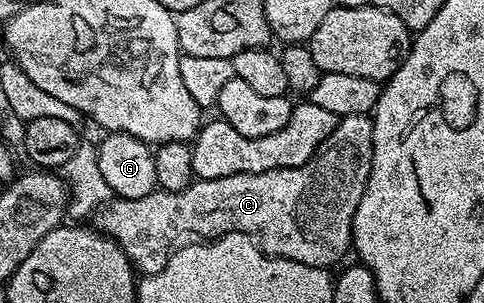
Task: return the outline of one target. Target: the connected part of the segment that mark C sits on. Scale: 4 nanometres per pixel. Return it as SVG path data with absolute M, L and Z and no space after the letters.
M367 114L348 115L339 120L338 126L332 131L332 135L328 135L328 139L324 139L324 143L320 143L318 150L312 155L312 159L308 163L304 163L300 167L292 167L291 169L273 169L272 171L264 171L263 173L241 173L240 175L228 175L220 179L208 179L207 181L193 180L190 186L179 193L169 193L163 189L155 188L153 193L144 195L140 199L124 199L123 197L111 199L97 210L92 217L93 228L99 233L113 239L117 245L122 248L124 255L131 263L131 266L139 274L149 275L159 273L165 265L170 261L170 255L175 248L176 243L201 243L204 241L212 241L215 237L223 237L229 233L249 233L251 237L257 239L261 246L262 252L268 257L283 257L289 261L296 263L304 263L308 267L316 267L317 269L329 270L330 265L334 265L347 252L352 249L352 234L354 231L354 212L360 203L360 199L364 195L364 189L368 183L368 175L372 167L372 155L374 154L374 144L372 143L372 131L374 130L373 120Z

